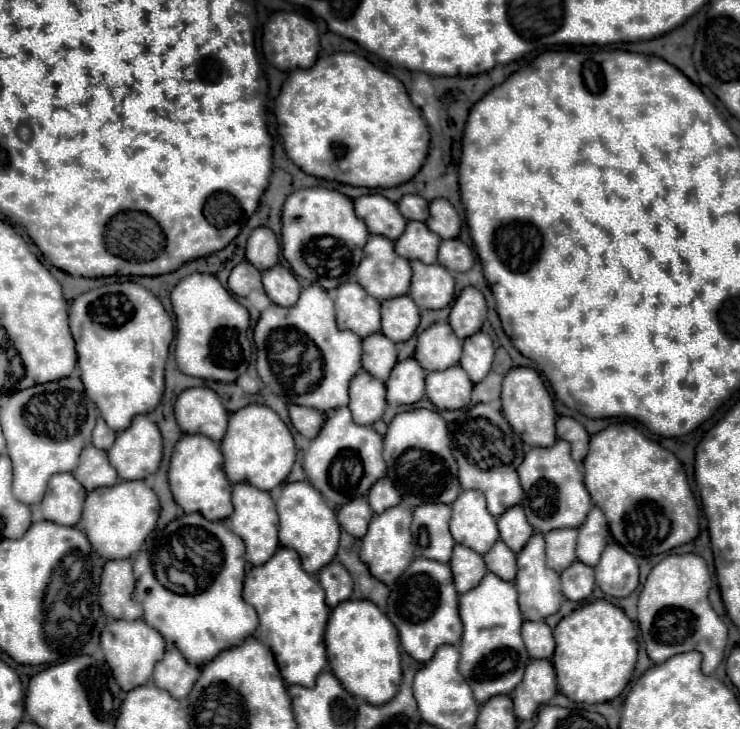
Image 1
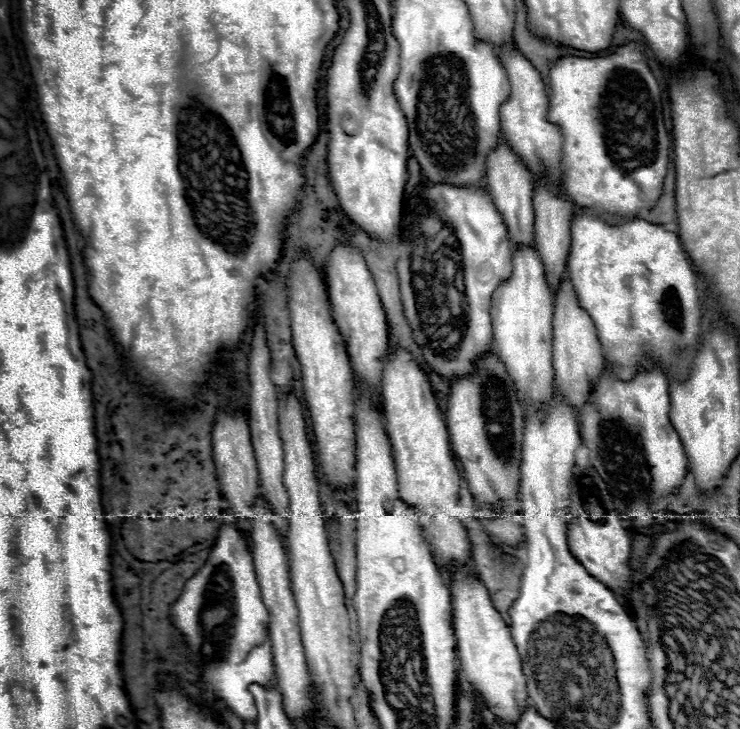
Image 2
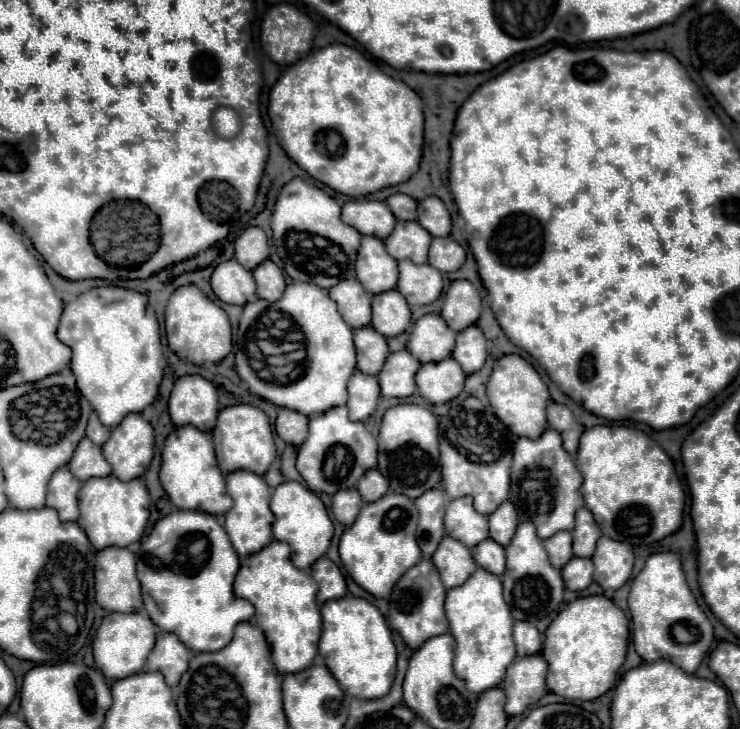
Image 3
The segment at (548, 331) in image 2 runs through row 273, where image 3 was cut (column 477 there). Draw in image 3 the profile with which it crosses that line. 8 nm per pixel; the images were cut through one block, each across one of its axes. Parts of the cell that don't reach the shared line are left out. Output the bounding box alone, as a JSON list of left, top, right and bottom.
[444,496,488,548]

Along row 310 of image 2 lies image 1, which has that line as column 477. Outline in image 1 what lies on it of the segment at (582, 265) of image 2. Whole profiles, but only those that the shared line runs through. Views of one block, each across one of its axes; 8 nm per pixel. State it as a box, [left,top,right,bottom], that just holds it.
[460,572,530,704]

